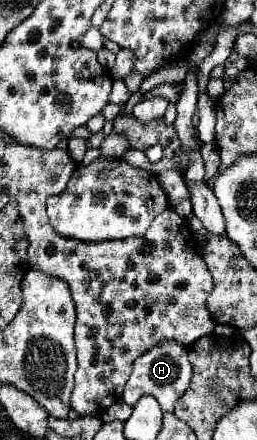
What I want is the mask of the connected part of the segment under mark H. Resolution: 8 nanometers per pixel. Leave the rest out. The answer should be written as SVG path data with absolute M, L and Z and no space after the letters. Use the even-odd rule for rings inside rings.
M162 342L158 346L154 346L152 350L148 350L146 354L142 354L142 358L138 358L138 362L134 362L134 370L124 386L124 402L134 406L142 396L150 394L158 400L160 408L164 412L172 412L176 400L186 392L188 384L190 384L190 376L192 376L192 366L188 362L188 354L184 346L178 346L178 342Z

